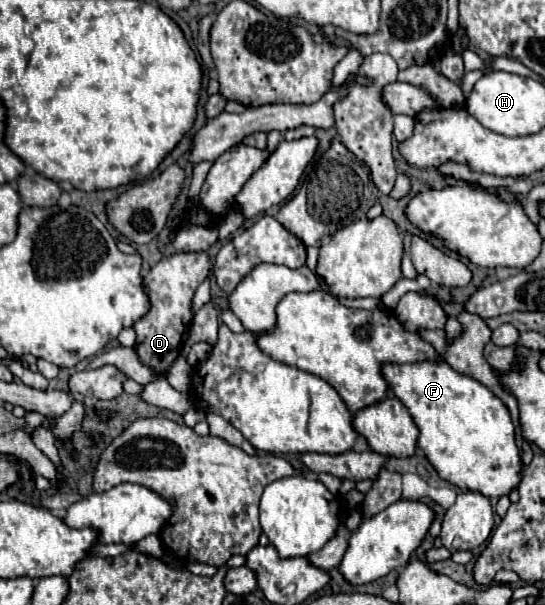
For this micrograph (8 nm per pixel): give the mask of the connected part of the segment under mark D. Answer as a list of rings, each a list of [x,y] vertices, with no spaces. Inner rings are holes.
[[[179,252],[173,256],[165,256],[151,272],[145,276],[145,288],[151,298],[151,310],[135,322],[137,332],[137,352],[139,358],[149,364],[157,374],[167,374],[173,360],[181,354],[181,348],[187,340],[193,312],[191,312],[191,298],[197,286],[209,276],[213,270],[213,260],[209,252]]]

